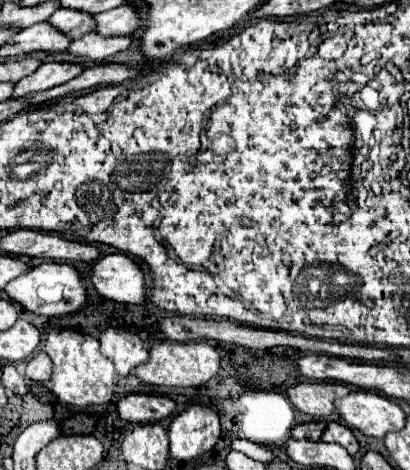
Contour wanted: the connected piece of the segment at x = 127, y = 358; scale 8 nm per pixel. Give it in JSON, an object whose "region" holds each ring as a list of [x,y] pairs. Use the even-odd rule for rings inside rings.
{"region":[[[107,328],[105,332],[101,332],[99,342],[103,356],[107,356],[115,364],[115,370],[121,376],[131,374],[135,366],[149,360],[149,352],[137,336],[121,334],[115,328]]]}

